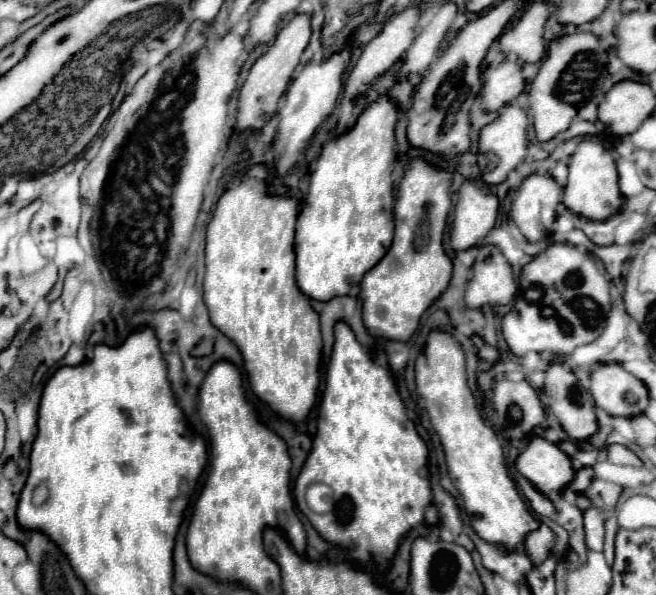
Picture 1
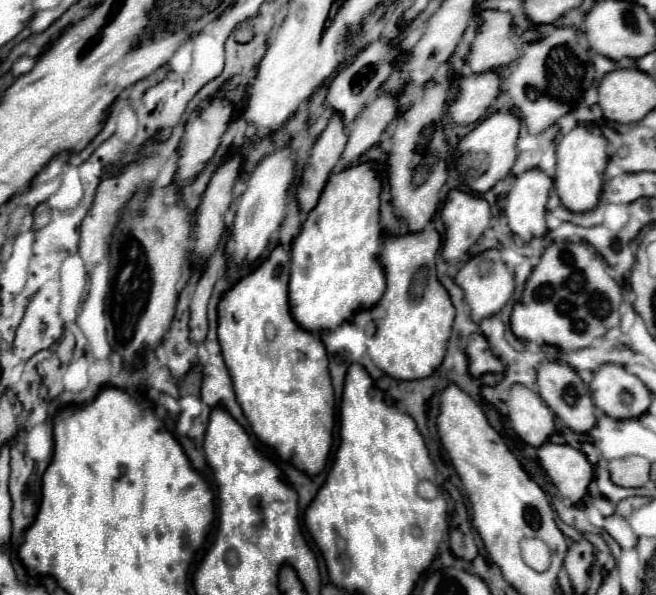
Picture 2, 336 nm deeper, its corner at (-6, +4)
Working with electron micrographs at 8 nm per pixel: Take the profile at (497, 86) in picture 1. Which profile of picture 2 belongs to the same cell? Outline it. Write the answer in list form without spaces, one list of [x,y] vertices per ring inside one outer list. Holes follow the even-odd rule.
[[[485,71],[469,75],[459,85],[459,97],[449,107],[453,123],[475,123],[485,117],[489,105],[497,99],[501,89],[501,77],[497,71]]]

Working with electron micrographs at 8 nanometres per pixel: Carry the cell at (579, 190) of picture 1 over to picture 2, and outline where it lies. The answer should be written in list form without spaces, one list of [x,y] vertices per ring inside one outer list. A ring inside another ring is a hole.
[[[577,125],[571,129],[561,143],[557,145],[557,175],[555,175],[555,189],[561,197],[561,203],[575,213],[589,211],[599,203],[601,189],[603,189],[603,173],[607,169],[609,153],[607,153],[607,139],[597,135],[593,127]]]

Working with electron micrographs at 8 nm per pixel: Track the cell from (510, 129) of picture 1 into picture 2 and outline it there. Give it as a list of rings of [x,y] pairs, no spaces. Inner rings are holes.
[[[497,111],[487,115],[473,131],[469,131],[457,147],[457,169],[465,177],[467,185],[477,191],[489,191],[497,181],[505,179],[511,173],[511,167],[517,159],[517,139],[519,139],[521,121],[511,111]]]

